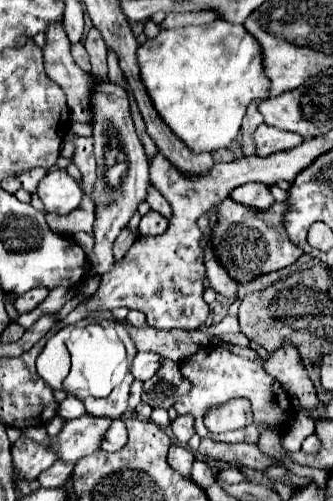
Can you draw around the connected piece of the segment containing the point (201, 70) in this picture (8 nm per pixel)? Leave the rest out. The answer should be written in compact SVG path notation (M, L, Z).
M218 19L214 23L208 23L208 25L202 25L202 27L184 27L184 29L164 29L158 33L158 37L154 39L148 39L144 45L140 45L138 49L138 63L140 63L140 71L142 71L142 83L146 85L148 89L148 95L156 107L156 111L160 113L162 121L194 151L216 151L216 149L222 149L222 147L228 147L236 135L240 133L240 123L242 123L242 117L246 113L246 107L250 105L250 101L254 99L266 99L266 91L270 91L270 79L266 79L266 73L264 73L264 67L262 67L262 49L258 47L258 41L246 31L244 25L234 25L234 23L226 23L224 19Z

